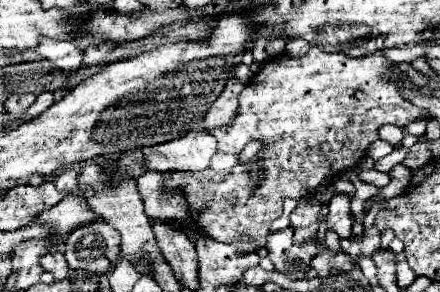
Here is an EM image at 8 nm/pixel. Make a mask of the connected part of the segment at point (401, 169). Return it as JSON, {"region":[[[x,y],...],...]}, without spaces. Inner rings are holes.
{"region":[[[398,164],[390,170],[390,184],[386,188],[380,190],[380,194],[376,196],[376,200],[384,200],[384,198],[394,198],[394,196],[400,196],[402,192],[406,192],[410,180],[412,180],[412,172],[404,166],[404,164]]]}

